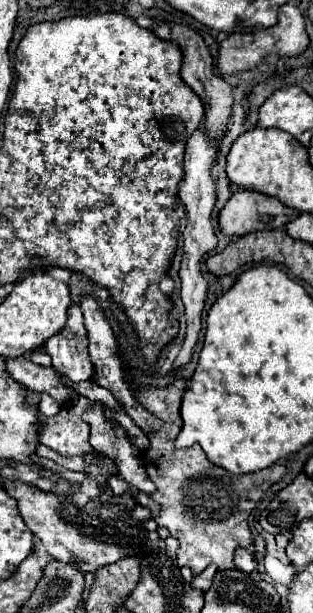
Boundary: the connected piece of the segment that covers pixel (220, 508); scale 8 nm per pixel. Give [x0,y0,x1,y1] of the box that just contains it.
[131,378,285,576]

